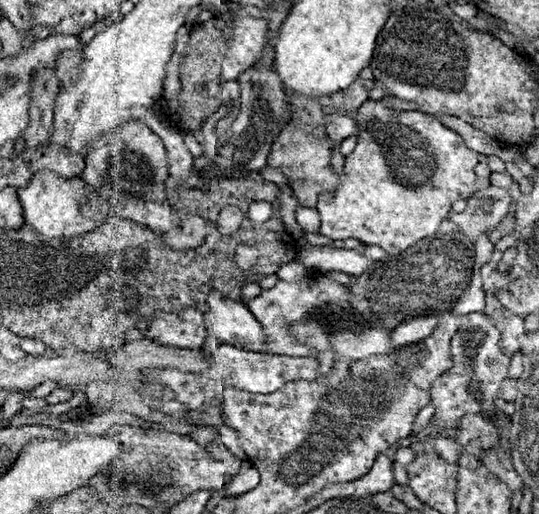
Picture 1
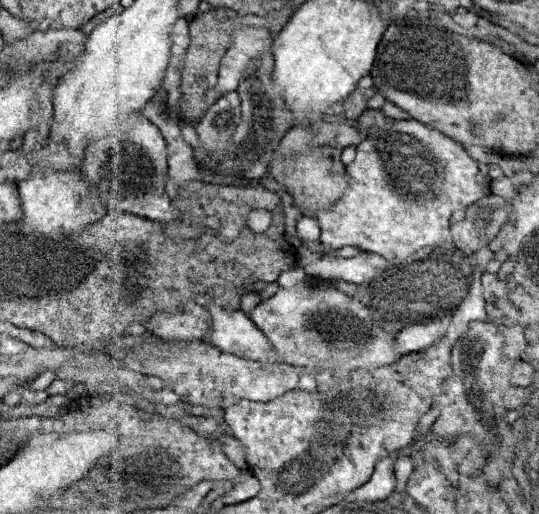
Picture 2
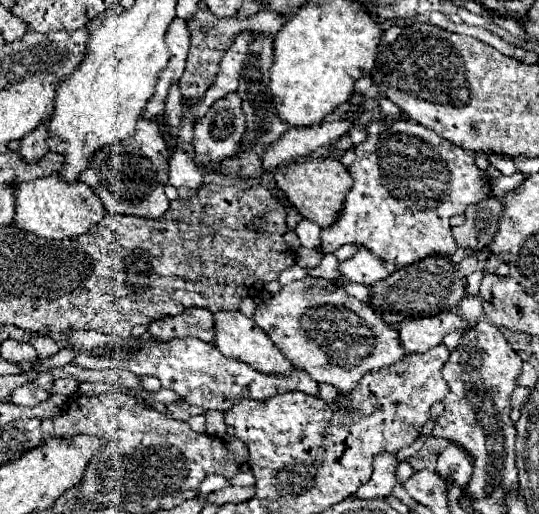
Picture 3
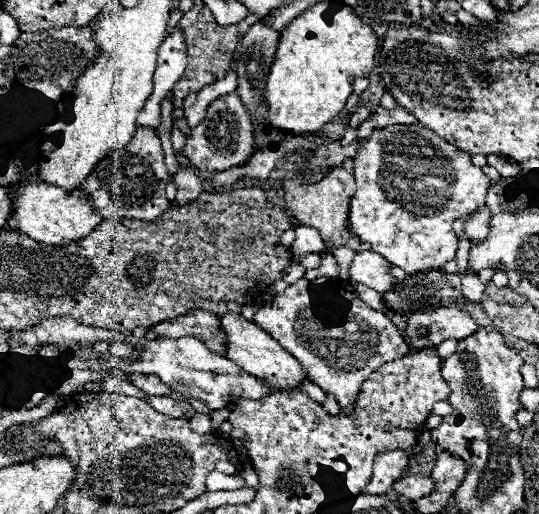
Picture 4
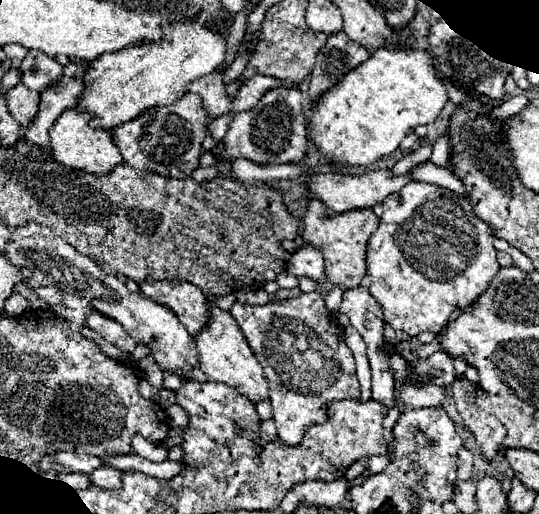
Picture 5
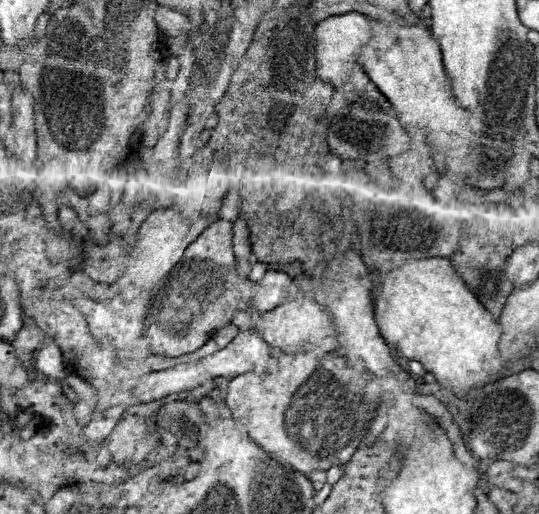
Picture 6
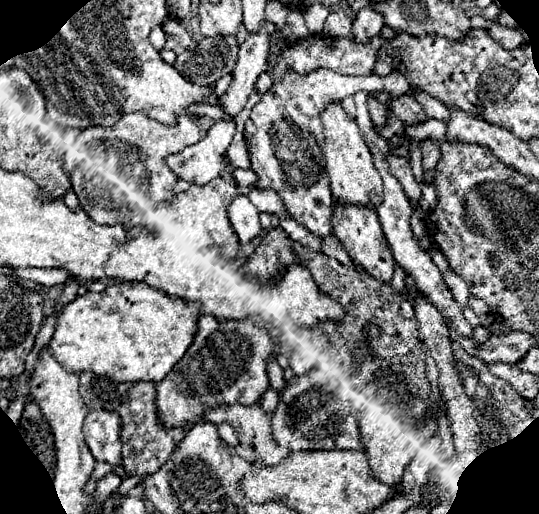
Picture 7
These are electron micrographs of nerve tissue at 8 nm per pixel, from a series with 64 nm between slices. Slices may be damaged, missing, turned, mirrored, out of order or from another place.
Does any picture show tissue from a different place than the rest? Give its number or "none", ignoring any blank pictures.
none

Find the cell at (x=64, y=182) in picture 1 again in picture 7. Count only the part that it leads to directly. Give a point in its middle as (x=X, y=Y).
(x=389, y=444)

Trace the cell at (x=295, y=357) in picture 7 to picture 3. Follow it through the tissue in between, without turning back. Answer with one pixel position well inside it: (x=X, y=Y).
(x=188, y=179)

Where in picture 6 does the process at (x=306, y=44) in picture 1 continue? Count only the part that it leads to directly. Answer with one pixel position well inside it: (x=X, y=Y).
(x=422, y=310)

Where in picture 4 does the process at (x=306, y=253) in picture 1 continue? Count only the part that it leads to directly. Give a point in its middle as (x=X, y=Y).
(x=369, y=269)

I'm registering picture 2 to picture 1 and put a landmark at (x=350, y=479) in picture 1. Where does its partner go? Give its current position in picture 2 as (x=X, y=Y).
(x=350, y=487)

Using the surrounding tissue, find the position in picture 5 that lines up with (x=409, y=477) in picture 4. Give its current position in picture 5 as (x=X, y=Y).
(x=316, y=513)

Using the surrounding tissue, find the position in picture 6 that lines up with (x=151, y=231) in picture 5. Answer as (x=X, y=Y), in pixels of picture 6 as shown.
(x=273, y=128)

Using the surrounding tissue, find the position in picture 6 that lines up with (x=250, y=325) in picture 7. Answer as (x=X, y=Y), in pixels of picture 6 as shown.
(x=346, y=225)

